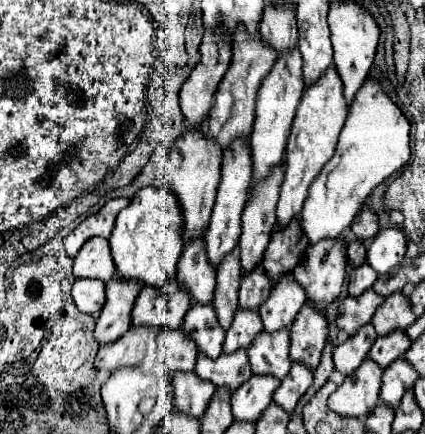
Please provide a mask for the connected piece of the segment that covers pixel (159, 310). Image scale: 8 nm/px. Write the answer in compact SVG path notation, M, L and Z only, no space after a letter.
M169 279L169 283L165 283L165 287L161 289L153 287L141 289L131 313L131 321L135 327L175 331L181 327L183 317L189 311L189 305L191 305L189 295L181 291L175 279Z

